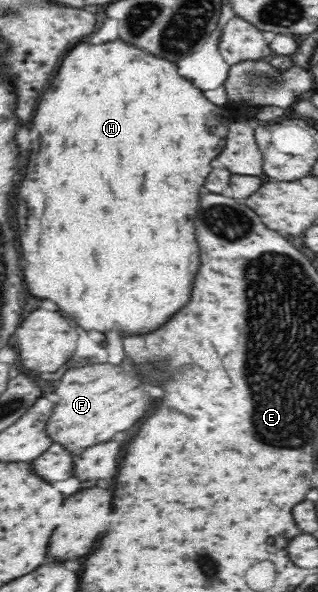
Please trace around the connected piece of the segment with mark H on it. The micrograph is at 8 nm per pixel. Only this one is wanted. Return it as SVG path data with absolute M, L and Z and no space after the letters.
M82 41L76 45L68 57L64 57L52 85L46 89L40 105L36 109L36 117L32 119L30 137L32 137L32 155L26 167L26 177L18 189L18 239L22 247L22 255L28 261L24 269L24 281L32 295L38 299L52 299L58 303L60 311L74 313L80 321L78 327L90 331L118 331L122 337L128 333L148 333L168 321L180 307L184 307L190 299L192 291L192 275L196 275L200 265L200 251L194 237L194 215L198 211L200 187L210 176L213 168L210 162L217 159L226 145L229 132L229 121L223 117L221 107L202 97L202 90L192 85L178 75L176 63L168 59L154 57L144 53L142 49L134 49L134 45L118 41L108 41L100 47L92 47L90 43Z

